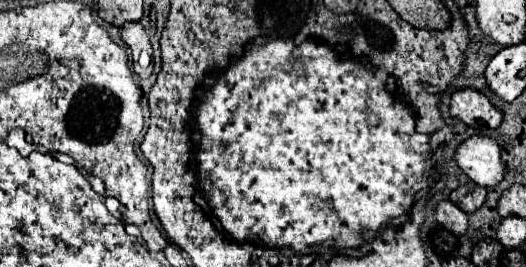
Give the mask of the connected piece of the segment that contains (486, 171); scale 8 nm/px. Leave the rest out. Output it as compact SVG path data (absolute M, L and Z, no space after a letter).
M472 135L454 151L454 163L480 187L494 187L504 177L500 147L492 137Z

